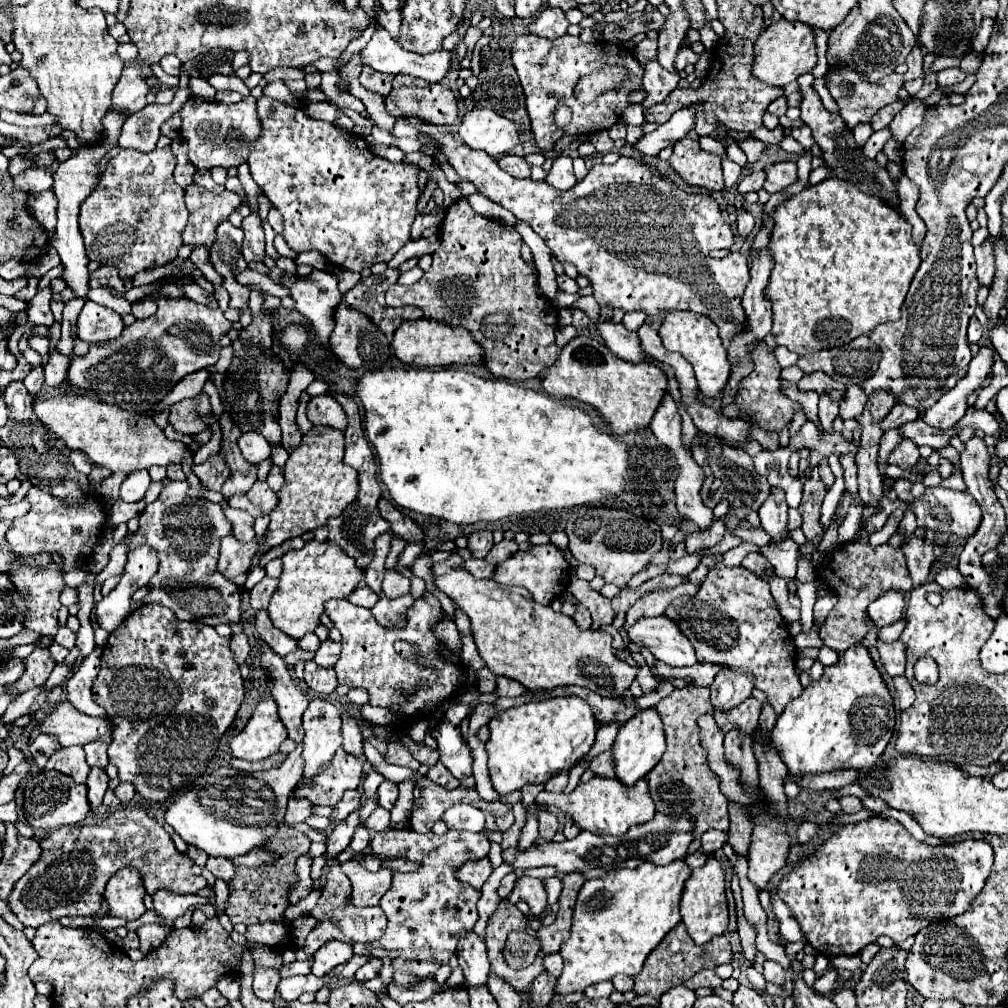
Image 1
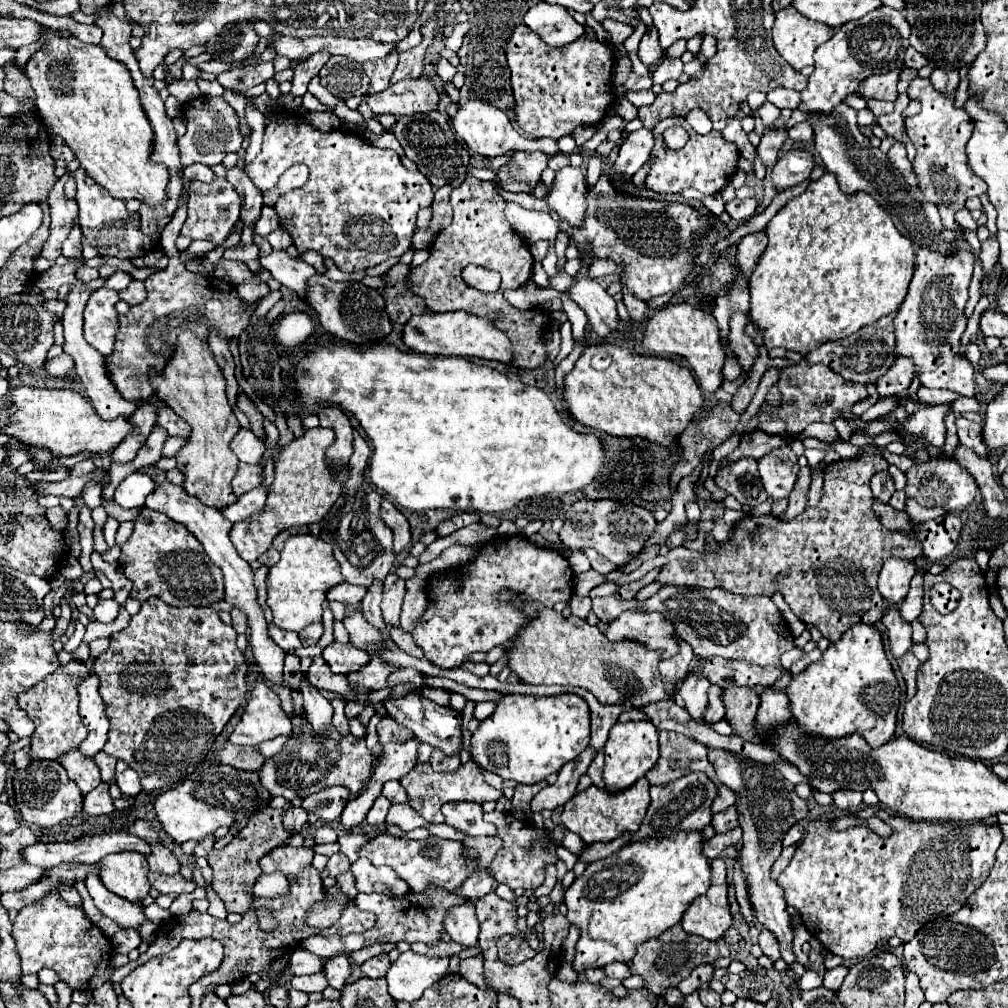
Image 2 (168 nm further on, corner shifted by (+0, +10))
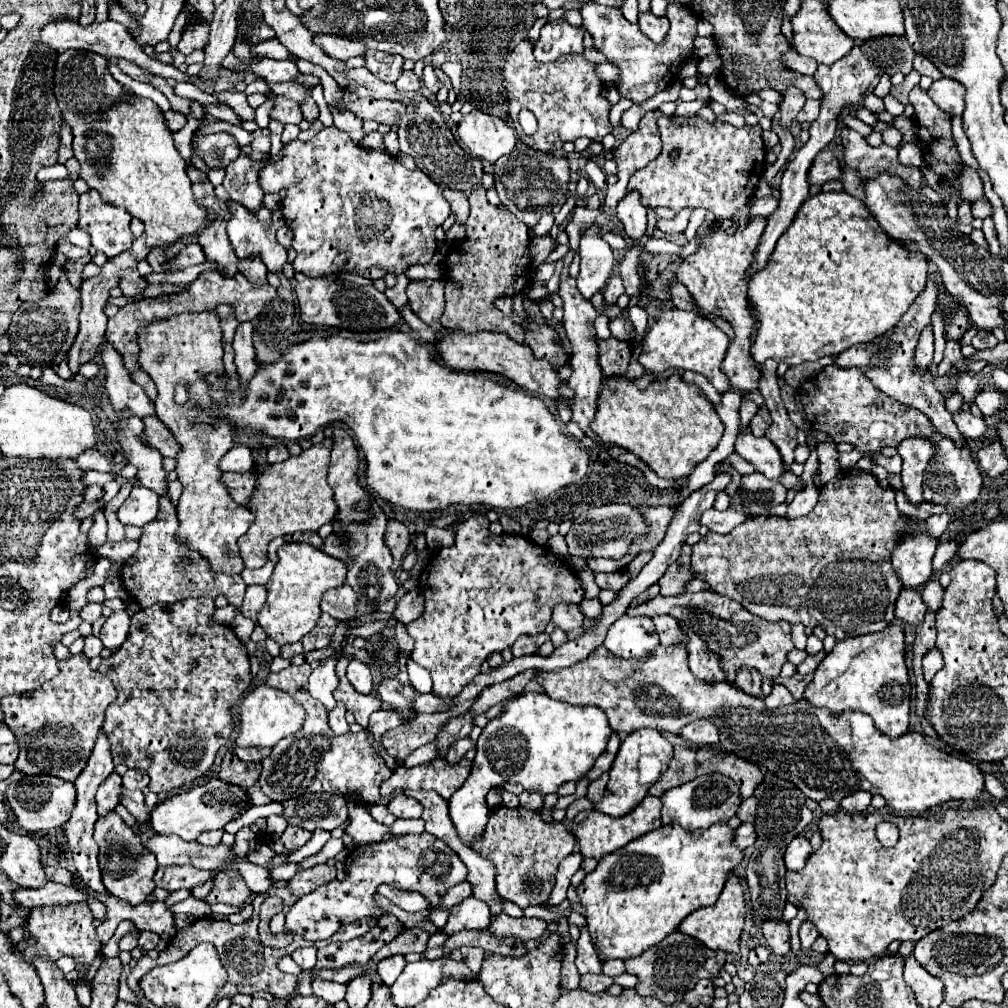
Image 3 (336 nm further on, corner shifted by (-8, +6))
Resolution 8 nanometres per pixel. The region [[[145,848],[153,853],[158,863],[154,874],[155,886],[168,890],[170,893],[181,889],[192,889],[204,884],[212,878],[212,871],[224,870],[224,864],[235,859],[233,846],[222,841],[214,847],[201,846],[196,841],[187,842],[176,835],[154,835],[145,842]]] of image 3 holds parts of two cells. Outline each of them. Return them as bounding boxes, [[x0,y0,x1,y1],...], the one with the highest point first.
[[145,835,235,871],[154,866,212,893]]

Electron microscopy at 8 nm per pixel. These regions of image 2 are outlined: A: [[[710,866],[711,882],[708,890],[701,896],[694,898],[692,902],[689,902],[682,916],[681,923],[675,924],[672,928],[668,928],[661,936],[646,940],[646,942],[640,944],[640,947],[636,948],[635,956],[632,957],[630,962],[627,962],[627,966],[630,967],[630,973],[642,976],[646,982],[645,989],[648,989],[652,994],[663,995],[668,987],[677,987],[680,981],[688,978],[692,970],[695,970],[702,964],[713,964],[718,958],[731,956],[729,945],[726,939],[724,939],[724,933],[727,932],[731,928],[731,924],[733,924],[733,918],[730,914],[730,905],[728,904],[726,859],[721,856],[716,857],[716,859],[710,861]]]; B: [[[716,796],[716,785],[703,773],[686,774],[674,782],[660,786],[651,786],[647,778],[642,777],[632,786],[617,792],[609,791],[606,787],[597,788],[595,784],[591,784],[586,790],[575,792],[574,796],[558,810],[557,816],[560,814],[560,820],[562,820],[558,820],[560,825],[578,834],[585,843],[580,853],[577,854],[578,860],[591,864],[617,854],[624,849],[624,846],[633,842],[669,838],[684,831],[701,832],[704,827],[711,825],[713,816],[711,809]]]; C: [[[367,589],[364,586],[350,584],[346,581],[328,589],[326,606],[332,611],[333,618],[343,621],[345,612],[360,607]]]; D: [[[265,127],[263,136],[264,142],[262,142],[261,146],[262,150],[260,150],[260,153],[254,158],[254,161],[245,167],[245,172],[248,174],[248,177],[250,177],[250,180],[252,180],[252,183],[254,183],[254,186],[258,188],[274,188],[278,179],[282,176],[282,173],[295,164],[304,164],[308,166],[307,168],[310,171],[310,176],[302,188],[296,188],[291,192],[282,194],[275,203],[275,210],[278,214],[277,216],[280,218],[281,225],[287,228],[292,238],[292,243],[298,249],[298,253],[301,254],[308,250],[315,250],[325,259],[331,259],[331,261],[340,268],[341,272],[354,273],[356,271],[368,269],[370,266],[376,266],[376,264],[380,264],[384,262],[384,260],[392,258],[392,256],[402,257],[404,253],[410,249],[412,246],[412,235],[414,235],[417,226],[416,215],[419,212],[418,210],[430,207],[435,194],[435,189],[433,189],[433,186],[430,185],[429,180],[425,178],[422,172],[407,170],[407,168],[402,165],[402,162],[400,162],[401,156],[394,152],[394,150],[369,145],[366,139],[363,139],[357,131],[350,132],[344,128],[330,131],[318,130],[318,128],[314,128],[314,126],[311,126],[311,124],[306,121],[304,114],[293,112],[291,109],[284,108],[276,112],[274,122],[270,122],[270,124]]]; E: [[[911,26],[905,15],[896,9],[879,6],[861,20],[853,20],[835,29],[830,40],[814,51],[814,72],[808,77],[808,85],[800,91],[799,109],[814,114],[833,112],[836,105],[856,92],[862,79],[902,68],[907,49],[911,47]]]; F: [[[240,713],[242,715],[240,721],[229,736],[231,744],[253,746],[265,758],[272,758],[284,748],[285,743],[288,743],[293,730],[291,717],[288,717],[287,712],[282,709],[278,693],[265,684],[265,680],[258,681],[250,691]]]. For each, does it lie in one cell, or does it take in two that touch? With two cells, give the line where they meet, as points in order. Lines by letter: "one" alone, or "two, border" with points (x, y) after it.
A: two, border (681, 923), (681, 927), (686, 932), (701, 935), (705, 939), (723, 937)
B: two, border (651, 786), (648, 789), (650, 802), (637, 829), (624, 831), (610, 840), (585, 844)
C: two, border (328, 602), (336, 600), (357, 606)
D: one
E: one
F: two, border (288, 735), (277, 735), (254, 746)

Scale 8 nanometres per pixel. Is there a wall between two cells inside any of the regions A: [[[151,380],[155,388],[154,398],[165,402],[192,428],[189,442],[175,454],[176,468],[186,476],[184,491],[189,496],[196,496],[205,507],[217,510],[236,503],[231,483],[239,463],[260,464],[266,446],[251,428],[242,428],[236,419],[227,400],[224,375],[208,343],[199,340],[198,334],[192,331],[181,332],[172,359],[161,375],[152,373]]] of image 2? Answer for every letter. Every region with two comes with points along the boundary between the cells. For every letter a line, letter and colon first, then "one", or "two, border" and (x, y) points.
A: two, border (241, 427), (229, 443), (231, 451), (239, 462)

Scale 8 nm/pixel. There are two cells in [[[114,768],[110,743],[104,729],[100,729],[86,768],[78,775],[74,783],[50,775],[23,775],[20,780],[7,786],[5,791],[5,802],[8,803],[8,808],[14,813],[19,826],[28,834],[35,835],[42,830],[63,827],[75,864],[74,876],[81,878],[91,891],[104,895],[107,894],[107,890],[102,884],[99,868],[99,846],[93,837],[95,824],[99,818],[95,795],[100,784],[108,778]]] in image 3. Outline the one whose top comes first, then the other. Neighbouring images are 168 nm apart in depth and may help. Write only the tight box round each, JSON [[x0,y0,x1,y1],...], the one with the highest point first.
[[63,729,115,894],[5,775,76,835]]

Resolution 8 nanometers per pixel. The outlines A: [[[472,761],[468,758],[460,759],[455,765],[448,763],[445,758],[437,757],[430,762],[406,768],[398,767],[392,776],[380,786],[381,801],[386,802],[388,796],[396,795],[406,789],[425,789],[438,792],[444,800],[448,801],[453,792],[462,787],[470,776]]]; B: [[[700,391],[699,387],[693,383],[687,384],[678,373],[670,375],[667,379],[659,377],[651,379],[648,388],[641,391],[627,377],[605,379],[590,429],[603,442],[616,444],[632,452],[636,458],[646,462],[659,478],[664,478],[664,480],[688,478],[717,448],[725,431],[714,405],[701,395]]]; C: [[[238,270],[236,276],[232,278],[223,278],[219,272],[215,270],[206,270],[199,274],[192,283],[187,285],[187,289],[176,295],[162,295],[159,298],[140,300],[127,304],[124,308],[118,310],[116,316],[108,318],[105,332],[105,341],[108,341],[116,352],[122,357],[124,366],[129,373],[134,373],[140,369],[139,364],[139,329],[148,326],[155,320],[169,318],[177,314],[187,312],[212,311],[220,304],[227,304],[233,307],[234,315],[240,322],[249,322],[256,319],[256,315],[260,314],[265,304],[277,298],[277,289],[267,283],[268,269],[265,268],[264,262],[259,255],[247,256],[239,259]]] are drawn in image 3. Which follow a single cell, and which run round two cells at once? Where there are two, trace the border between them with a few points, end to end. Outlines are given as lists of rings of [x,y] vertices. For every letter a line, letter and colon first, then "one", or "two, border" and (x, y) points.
A: one
B: one
C: two, border (239, 272), (254, 283), (266, 283)

